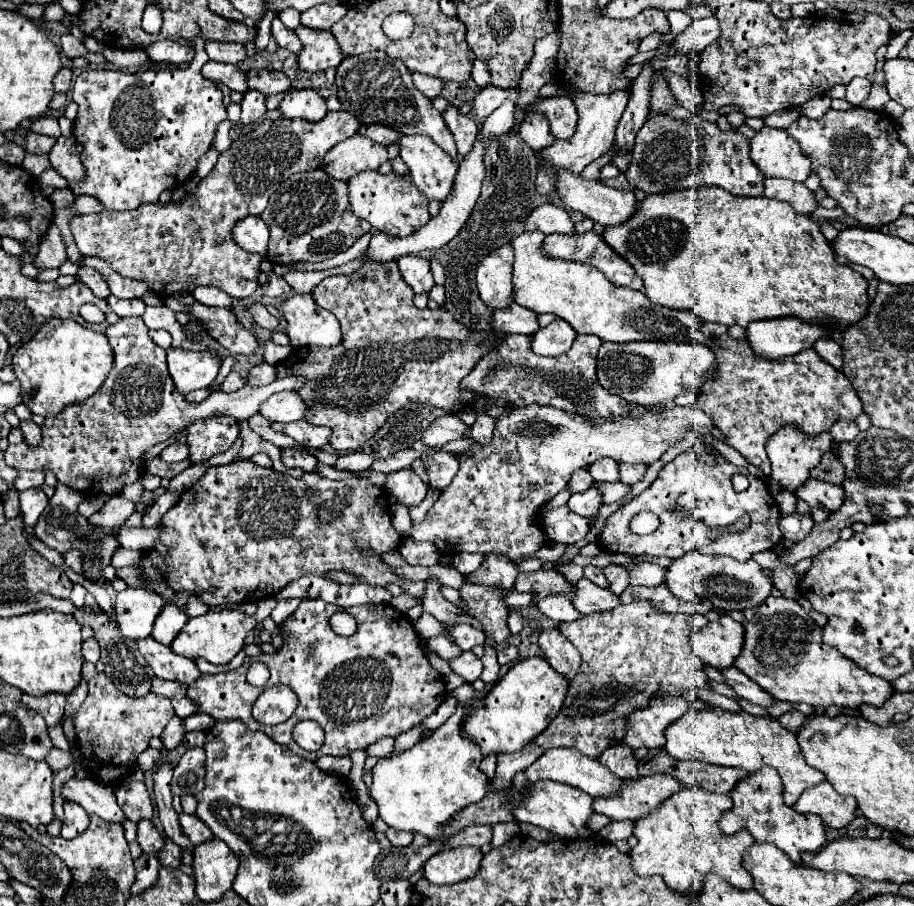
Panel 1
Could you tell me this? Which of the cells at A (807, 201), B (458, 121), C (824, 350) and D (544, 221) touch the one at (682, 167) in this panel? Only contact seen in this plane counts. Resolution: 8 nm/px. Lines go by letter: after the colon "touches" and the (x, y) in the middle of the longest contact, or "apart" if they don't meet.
A: touches (763, 186)
B: apart
C: apart
D: apart

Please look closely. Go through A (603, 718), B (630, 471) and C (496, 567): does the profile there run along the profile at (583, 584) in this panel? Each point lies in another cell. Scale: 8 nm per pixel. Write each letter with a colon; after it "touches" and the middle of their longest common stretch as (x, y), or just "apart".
A: touches (602, 612)
B: apart
C: apart

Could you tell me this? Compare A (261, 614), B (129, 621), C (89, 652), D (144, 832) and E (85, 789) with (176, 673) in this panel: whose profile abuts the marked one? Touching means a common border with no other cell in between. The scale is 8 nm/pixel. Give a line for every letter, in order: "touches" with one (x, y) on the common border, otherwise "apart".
A: touches (181, 654)
B: touches (143, 638)
C: apart
D: apart
E: apart

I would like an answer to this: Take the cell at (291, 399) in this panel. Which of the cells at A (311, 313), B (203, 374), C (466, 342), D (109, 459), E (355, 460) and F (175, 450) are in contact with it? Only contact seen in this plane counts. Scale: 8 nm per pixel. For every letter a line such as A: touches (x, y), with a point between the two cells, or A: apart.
A: apart
B: apart
C: touches (304, 402)
D: touches (273, 394)
E: apart
F: apart

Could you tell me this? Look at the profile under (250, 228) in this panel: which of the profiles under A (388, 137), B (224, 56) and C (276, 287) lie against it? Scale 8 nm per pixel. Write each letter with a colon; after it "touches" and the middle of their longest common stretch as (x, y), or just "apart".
A: apart
B: apart
C: apart

